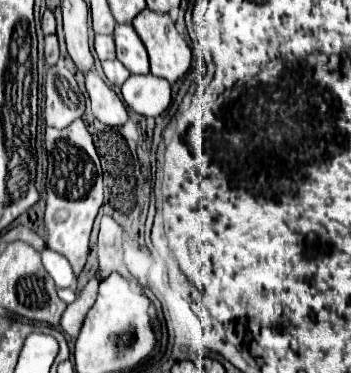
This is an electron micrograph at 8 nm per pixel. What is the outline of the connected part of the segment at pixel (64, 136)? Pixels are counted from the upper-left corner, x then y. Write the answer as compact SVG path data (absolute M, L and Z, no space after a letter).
M74 120L64 130L46 128L46 152L48 152L48 170L46 170L46 210L44 210L44 228L46 228L46 248L68 258L74 274L78 276L86 264L88 238L94 224L94 218L104 202L104 182L102 182L102 164L92 144L92 136L86 130L82 120Z

